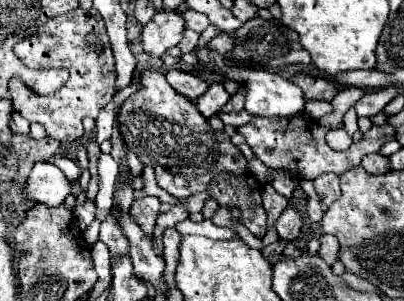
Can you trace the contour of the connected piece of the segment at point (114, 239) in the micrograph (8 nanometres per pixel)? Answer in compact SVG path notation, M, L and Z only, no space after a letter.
M107 216L105 222L101 222L101 232L99 232L99 240L107 244L111 256L123 256L129 250L129 244L125 240L125 236L121 234L121 228L117 228L117 220L113 220L113 216Z

